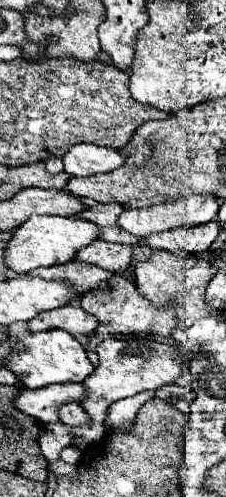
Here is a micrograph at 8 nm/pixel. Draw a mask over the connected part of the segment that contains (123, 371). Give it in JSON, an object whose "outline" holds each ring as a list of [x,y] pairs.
{"outline":[[[125,336],[125,338],[105,338],[97,346],[99,354],[99,366],[91,376],[83,380],[85,384],[85,398],[81,400],[81,408],[89,414],[89,422],[85,426],[65,426],[65,424],[45,424],[41,436],[39,436],[39,448],[47,462],[53,462],[59,458],[61,448],[69,444],[93,444],[103,438],[105,434],[105,420],[109,406],[121,398],[135,396],[143,390],[157,390],[165,384],[175,384],[181,376],[181,366],[171,358],[171,352],[175,346],[155,342],[151,338],[143,336]]]}

